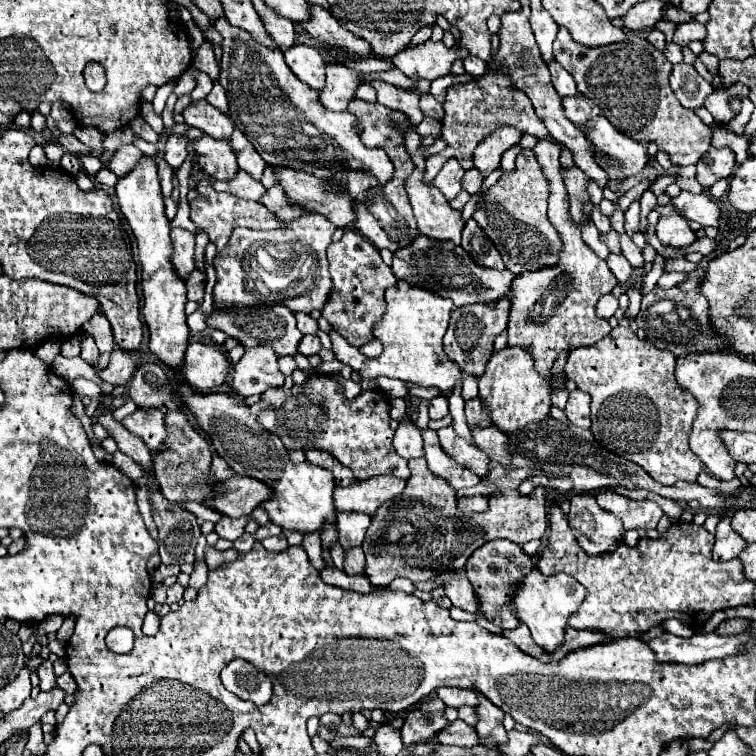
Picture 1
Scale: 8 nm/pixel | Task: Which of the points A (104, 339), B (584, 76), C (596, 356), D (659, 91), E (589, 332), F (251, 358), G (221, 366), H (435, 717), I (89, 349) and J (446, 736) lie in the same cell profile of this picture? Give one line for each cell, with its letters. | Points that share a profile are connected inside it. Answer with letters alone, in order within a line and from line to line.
A
B D
C
E
F
G
H
I
J

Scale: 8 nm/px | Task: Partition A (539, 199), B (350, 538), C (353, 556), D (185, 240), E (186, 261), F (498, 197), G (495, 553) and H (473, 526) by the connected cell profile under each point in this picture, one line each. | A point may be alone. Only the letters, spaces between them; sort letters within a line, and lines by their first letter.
A F
B
C
D E
G
H

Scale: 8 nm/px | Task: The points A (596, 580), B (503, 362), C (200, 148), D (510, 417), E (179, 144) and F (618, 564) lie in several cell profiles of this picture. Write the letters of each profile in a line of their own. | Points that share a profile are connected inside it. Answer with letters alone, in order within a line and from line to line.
A F
B D
C
E

